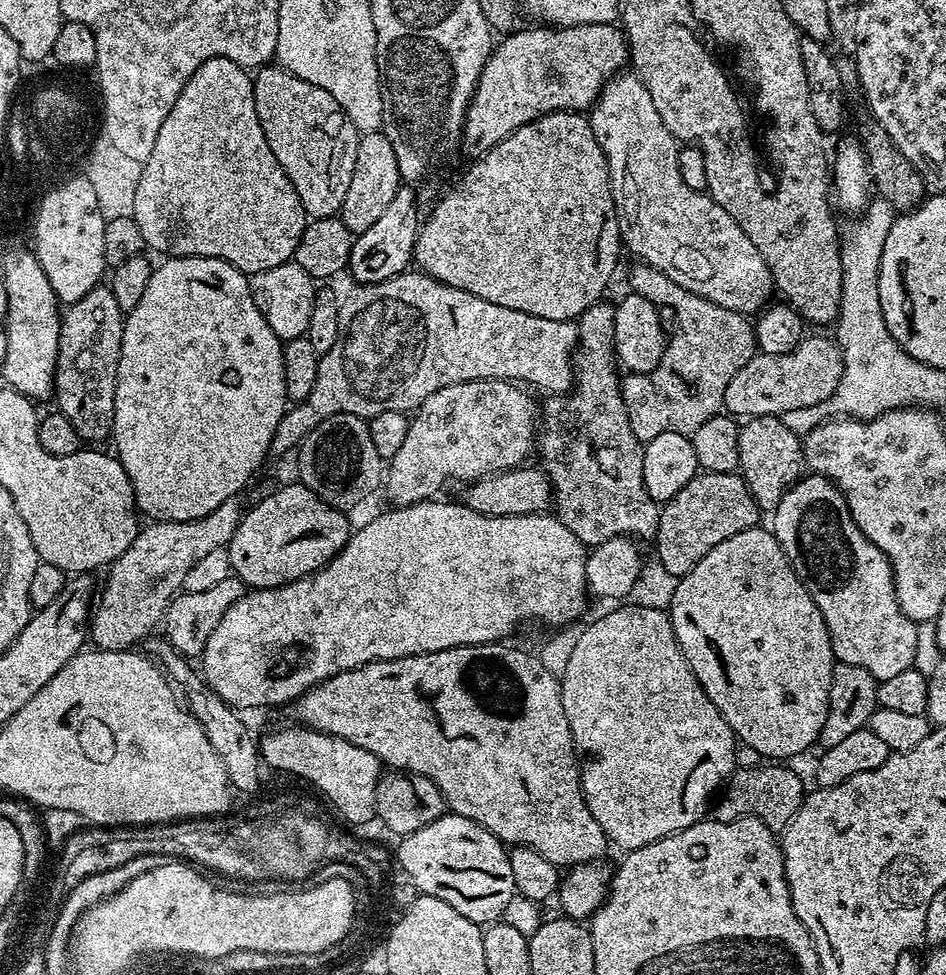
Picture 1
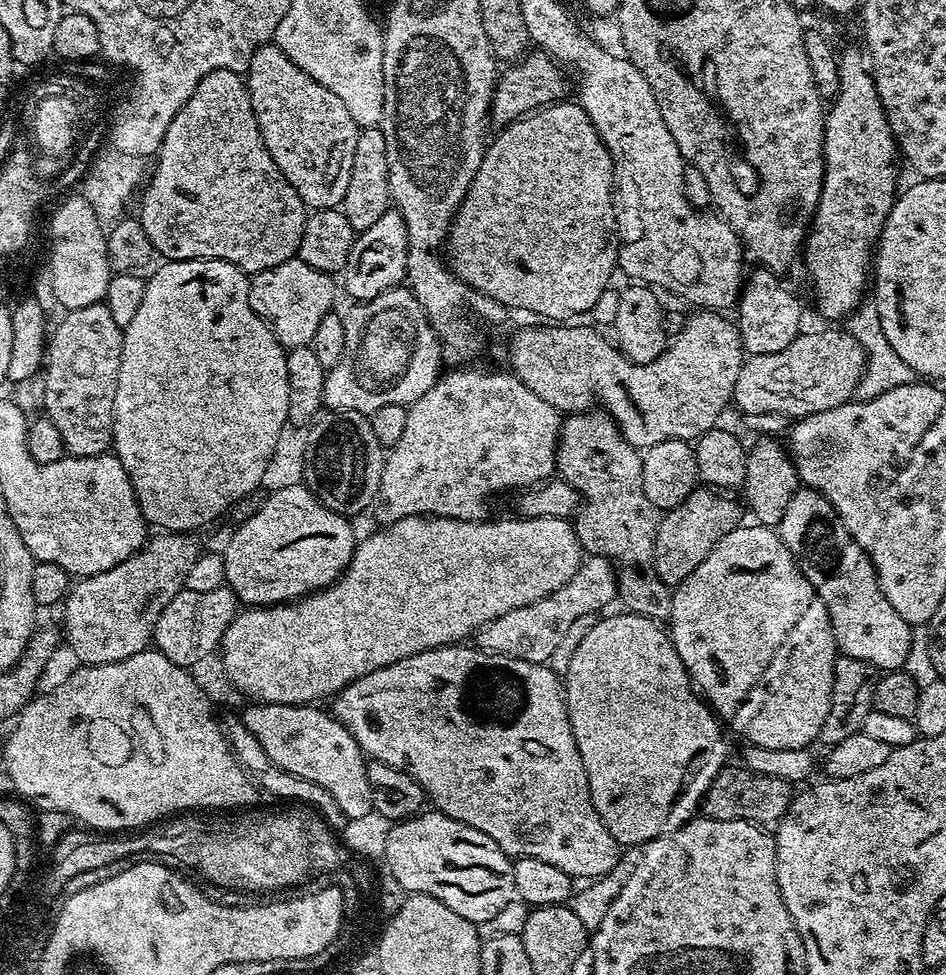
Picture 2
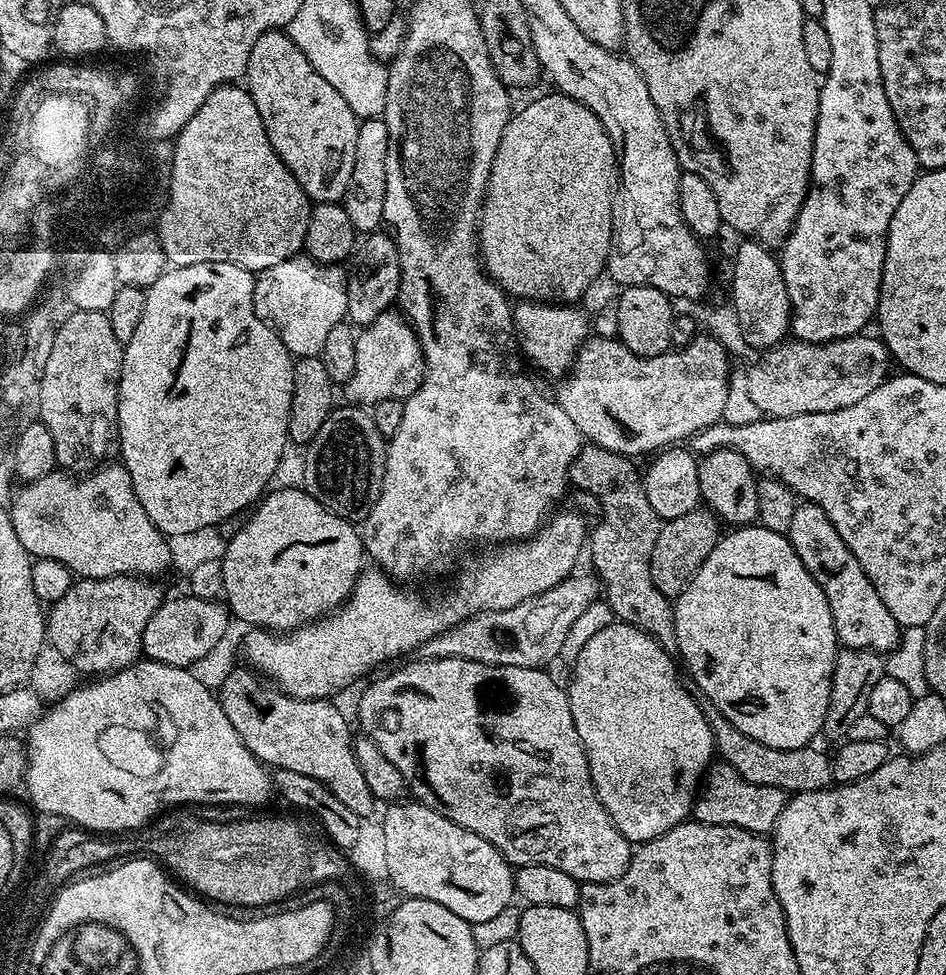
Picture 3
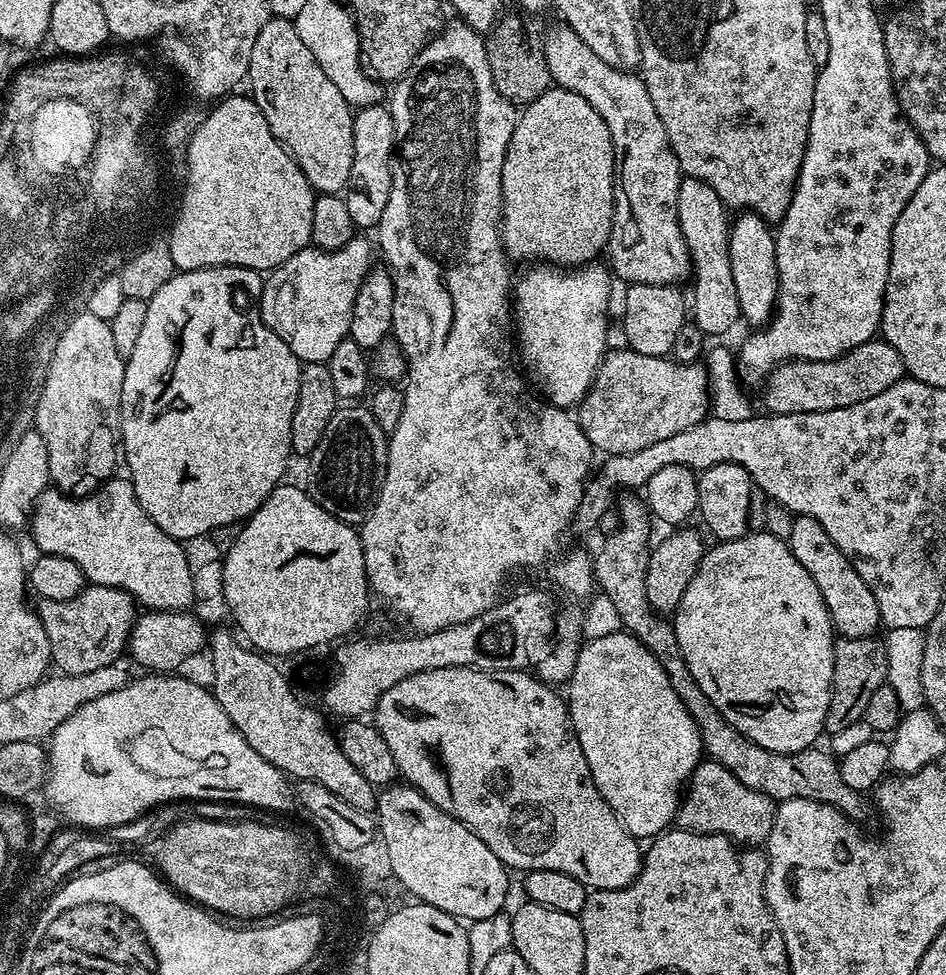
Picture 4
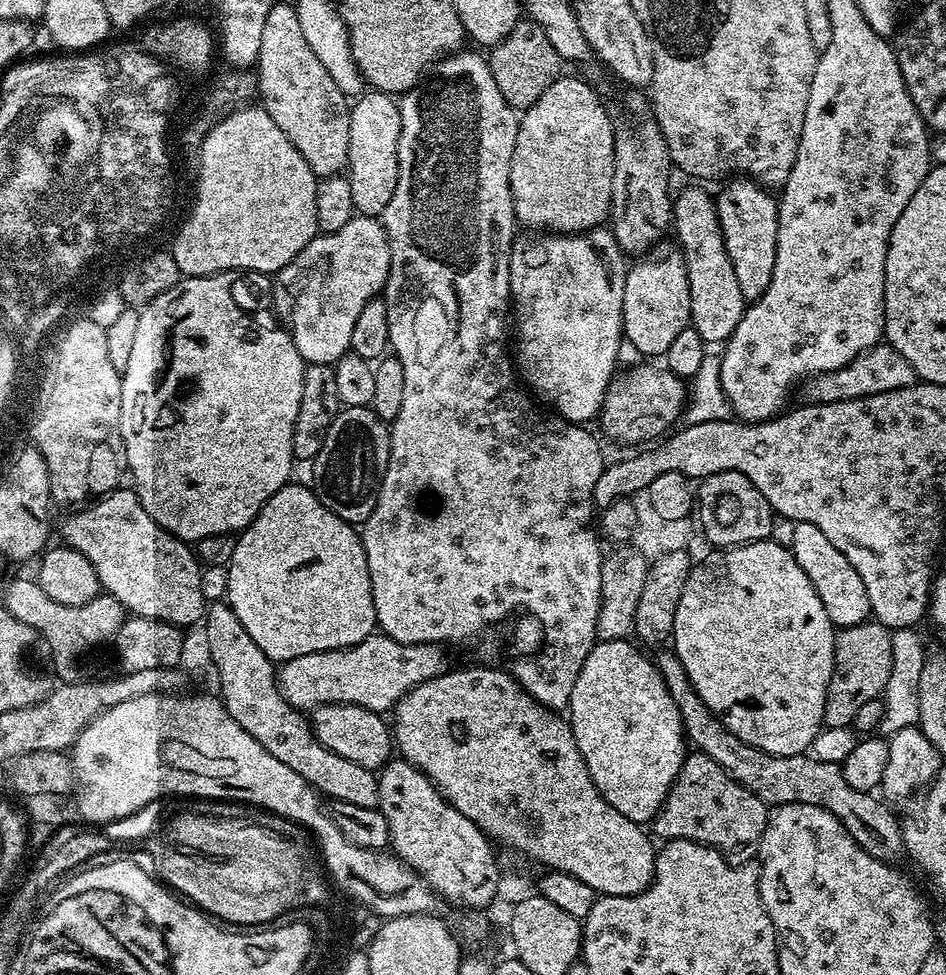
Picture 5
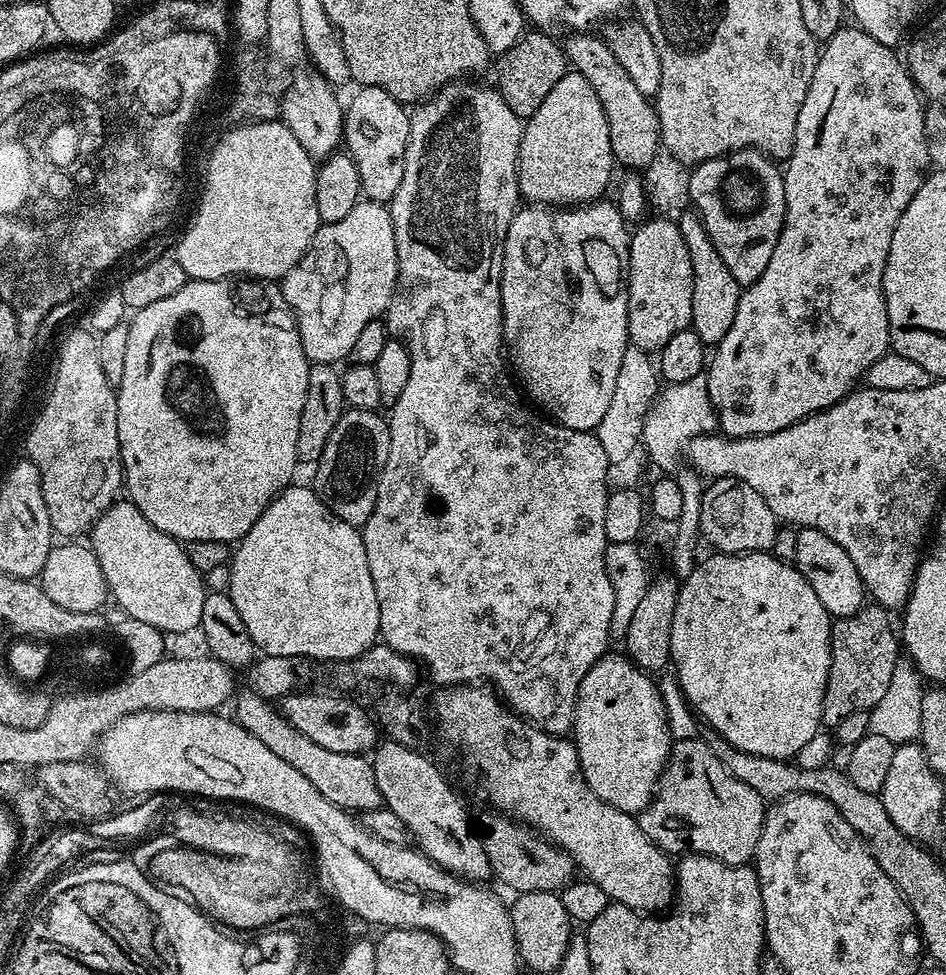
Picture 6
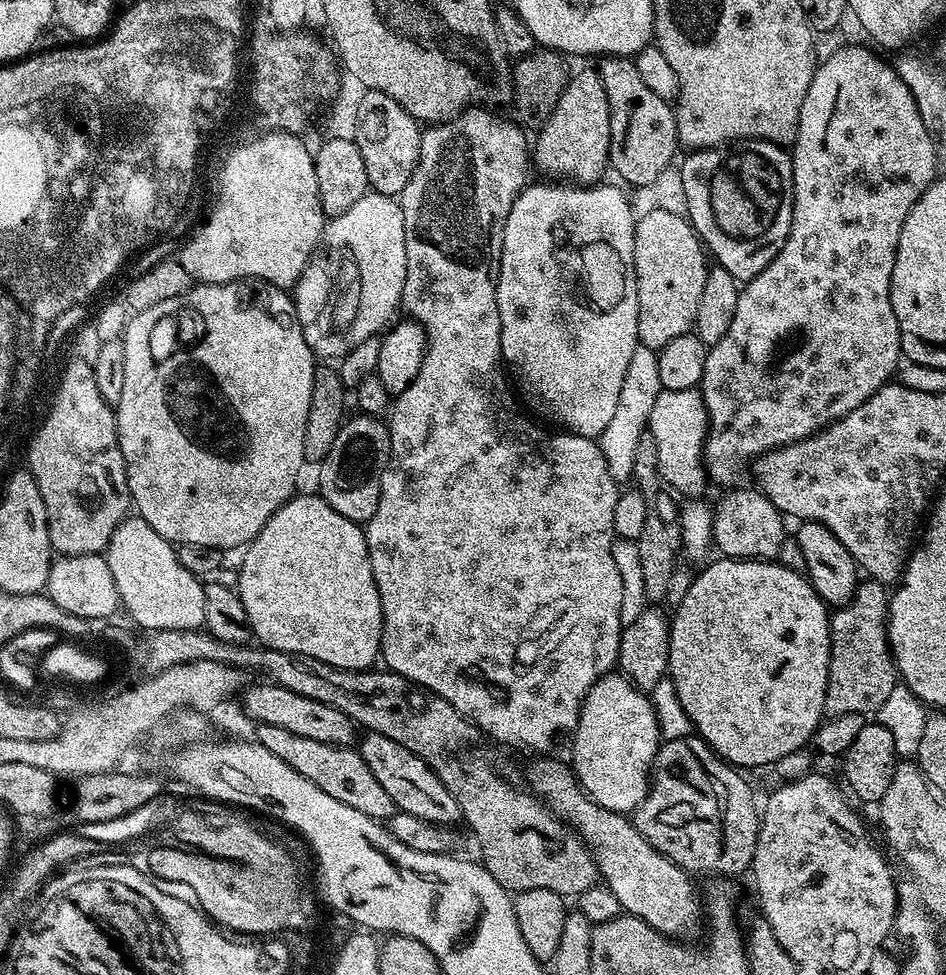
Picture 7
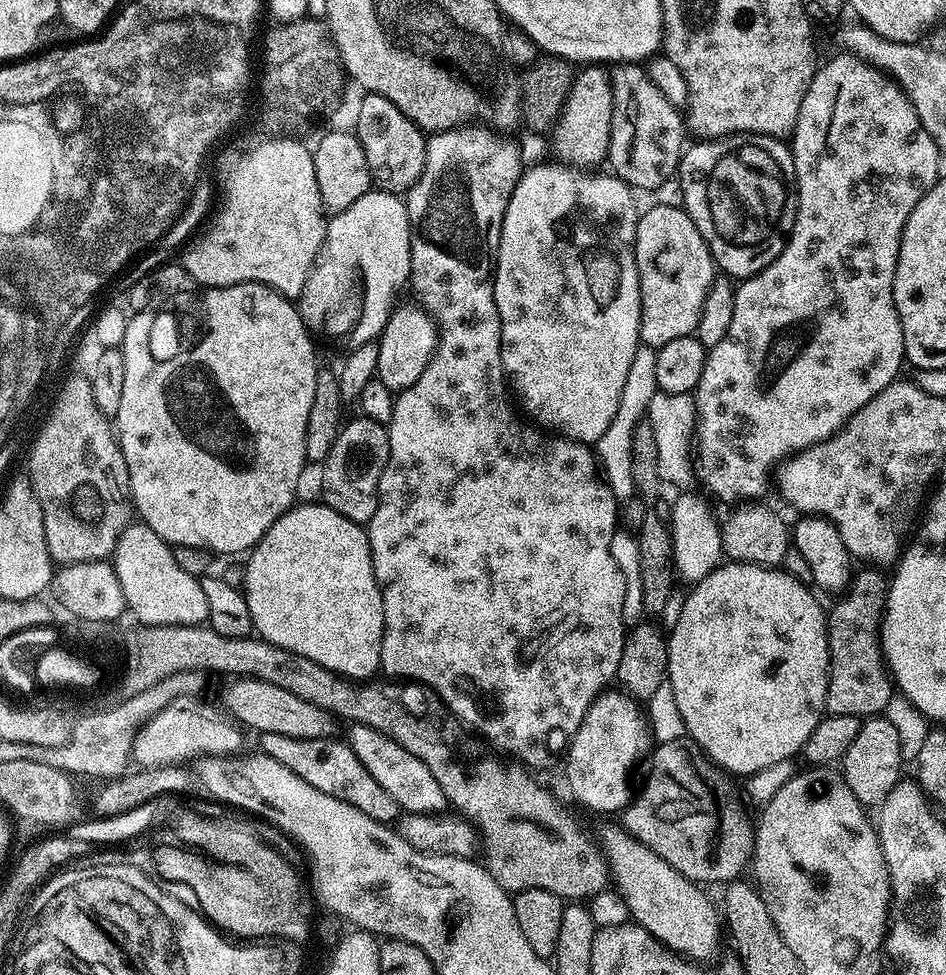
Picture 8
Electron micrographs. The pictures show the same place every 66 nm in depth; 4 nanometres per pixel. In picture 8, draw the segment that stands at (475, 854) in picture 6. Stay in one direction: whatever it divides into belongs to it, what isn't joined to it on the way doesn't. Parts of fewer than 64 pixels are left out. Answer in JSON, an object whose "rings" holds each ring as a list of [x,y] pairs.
{"rings":[[[353,723],[349,728],[352,729],[349,730],[348,736],[346,735],[346,743],[354,750],[354,754],[358,754],[358,762],[362,762],[362,766],[366,766],[366,770],[370,770],[370,778],[374,778],[374,782],[378,782],[378,786],[382,786],[382,790],[386,790],[386,794],[390,794],[390,798],[394,798],[394,802],[398,802],[400,809],[404,812],[443,812],[449,807],[446,794],[442,794],[442,786],[438,786],[434,774],[430,774],[428,767],[424,763],[418,762],[418,758],[414,758],[414,754],[410,754],[410,750],[398,746],[398,742],[394,742],[394,738],[374,730],[374,726]]]}

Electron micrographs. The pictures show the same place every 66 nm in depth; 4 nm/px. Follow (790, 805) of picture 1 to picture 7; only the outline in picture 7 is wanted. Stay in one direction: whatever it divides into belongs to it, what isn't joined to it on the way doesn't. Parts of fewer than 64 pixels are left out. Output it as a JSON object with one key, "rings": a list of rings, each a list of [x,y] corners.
{"rings":[[[695,734],[674,738],[673,740],[664,740],[659,750],[656,751],[656,763],[654,765],[654,771],[650,776],[648,793],[644,796],[643,802],[634,810],[636,829],[640,831],[642,838],[646,838],[650,842],[650,846],[654,846],[654,850],[658,850],[666,858],[670,858],[670,862],[674,862],[689,874],[701,872],[702,875],[708,876],[711,872],[717,872],[720,876],[736,876],[739,872],[747,873],[752,867],[754,850],[758,842],[761,813],[758,811],[758,804],[756,808],[756,800],[752,797],[751,786],[739,775],[743,776],[733,765],[729,764],[728,761],[721,760],[720,757],[717,756],[716,751],[712,749],[706,741],[701,740],[700,737]]]}

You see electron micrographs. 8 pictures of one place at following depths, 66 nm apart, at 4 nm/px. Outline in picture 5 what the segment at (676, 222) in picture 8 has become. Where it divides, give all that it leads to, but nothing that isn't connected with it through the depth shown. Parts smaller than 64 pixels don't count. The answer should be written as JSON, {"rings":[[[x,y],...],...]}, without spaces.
{"rings":[[[676,250],[659,252],[637,259],[640,261],[628,268],[622,294],[623,339],[634,342],[644,358],[663,357],[676,335],[692,323],[690,282],[686,278],[684,257]]]}

